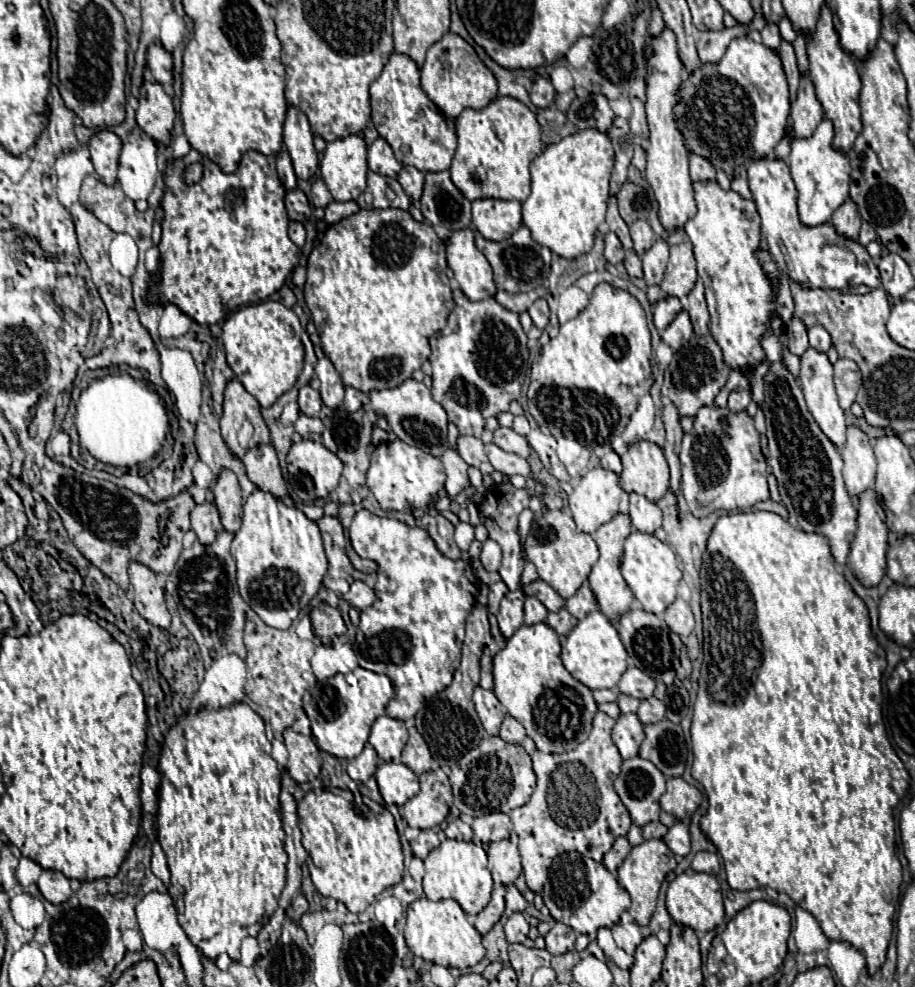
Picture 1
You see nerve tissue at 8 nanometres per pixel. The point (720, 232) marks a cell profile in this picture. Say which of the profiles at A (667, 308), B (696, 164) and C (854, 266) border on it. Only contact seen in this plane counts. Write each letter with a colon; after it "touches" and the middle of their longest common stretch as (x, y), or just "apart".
A: apart
B: touches (703, 180)
C: touches (759, 218)

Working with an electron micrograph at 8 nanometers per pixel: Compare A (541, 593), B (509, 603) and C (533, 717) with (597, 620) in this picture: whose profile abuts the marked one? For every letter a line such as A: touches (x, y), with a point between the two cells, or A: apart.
A: apart
B: apart
C: touches (569, 672)

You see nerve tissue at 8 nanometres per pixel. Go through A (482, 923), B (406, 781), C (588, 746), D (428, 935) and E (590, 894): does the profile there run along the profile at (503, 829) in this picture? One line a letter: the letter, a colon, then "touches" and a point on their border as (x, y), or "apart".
A: apart
B: apart
C: touches (512, 825)
D: apart
E: apart

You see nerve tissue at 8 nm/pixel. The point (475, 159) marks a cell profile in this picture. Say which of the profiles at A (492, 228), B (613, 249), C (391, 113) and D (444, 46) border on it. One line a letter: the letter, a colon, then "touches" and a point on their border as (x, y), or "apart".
A: touches (497, 198)
B: apart
C: touches (456, 144)
D: touches (474, 108)

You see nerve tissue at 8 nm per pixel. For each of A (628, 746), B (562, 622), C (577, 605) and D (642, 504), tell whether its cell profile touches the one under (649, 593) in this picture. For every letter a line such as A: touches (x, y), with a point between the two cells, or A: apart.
A: apart
B: apart
C: apart
D: touches (643, 532)

